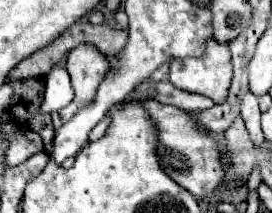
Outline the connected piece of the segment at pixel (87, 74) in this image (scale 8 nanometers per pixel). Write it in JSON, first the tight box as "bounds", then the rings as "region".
{"bounds":[52,44,110,130],"region":[[[82,44],[68,54],[66,70],[72,78],[76,96],[66,108],[52,112],[54,130],[58,130],[62,126],[62,122],[68,122],[78,110],[82,110],[82,106],[86,106],[86,102],[94,102],[94,94],[96,94],[102,78],[108,74],[108,66],[110,66],[108,58],[104,54],[100,54],[98,48],[88,46],[88,44]]]}

